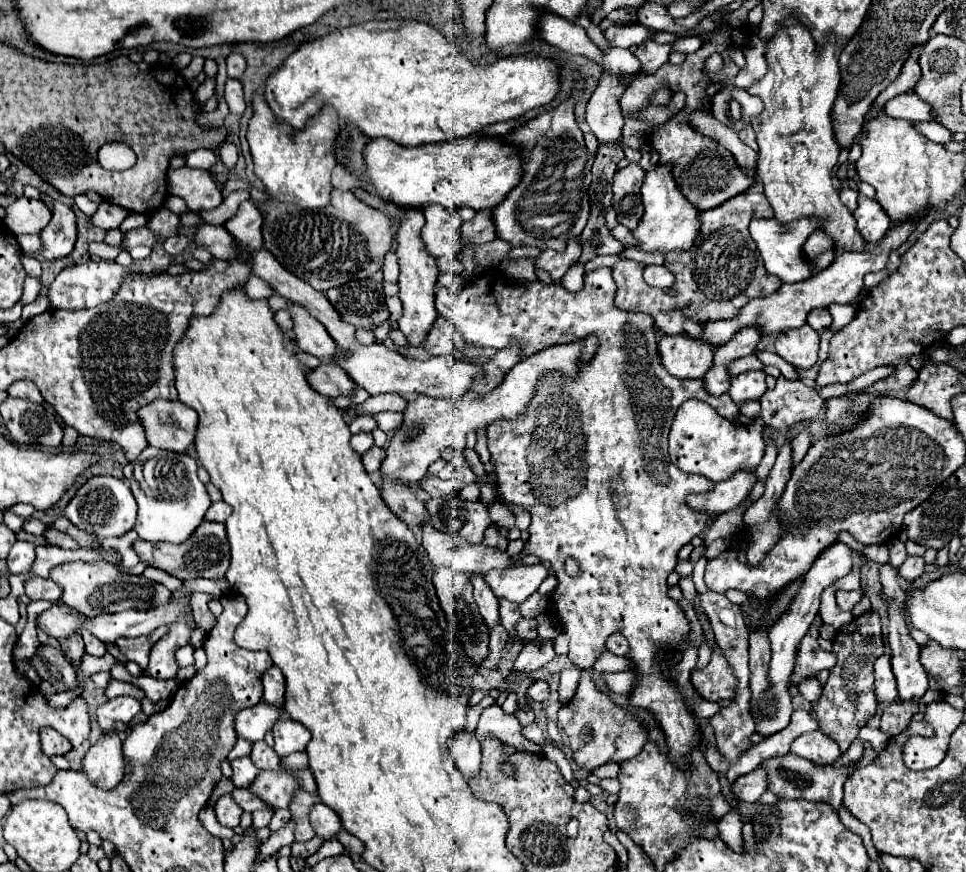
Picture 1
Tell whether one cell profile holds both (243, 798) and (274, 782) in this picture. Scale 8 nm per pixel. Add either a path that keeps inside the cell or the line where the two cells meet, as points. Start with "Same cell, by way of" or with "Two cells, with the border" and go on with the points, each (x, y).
Two cells, with the border (247, 788), (251, 793), (253, 793), (254, 796), (258, 797), (258, 800), (261, 800), (263, 803), (266, 803), (268, 806), (270, 806), (271, 809)

